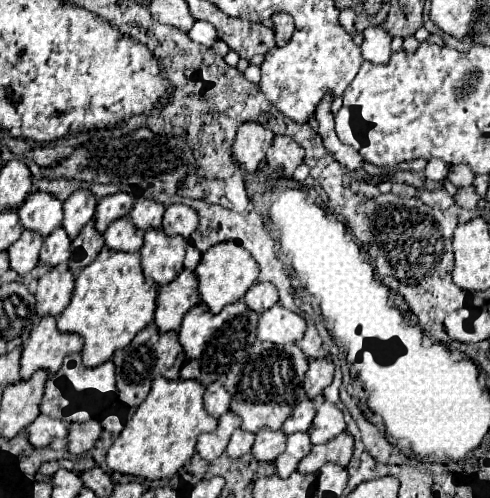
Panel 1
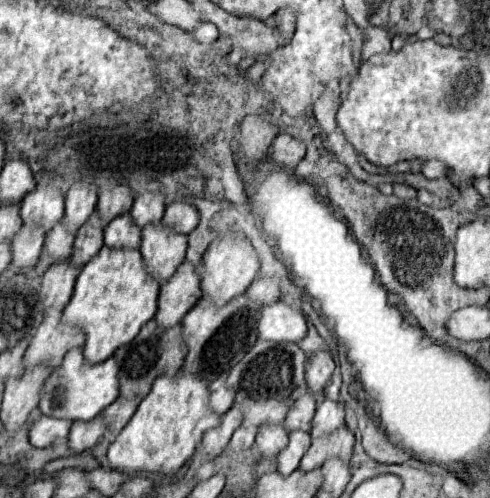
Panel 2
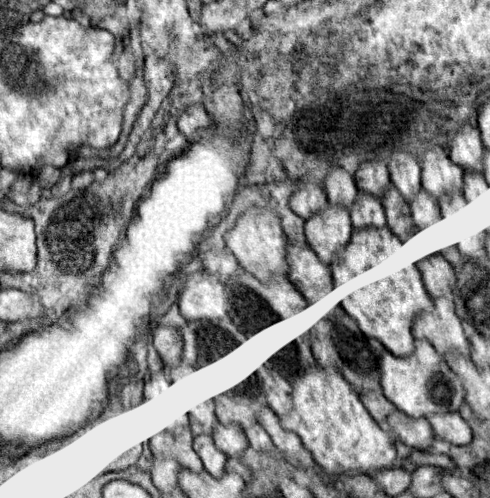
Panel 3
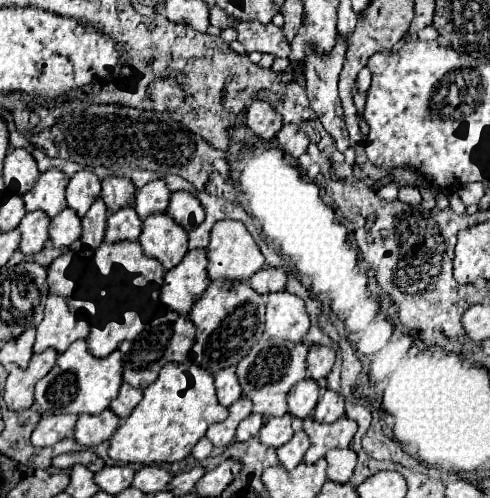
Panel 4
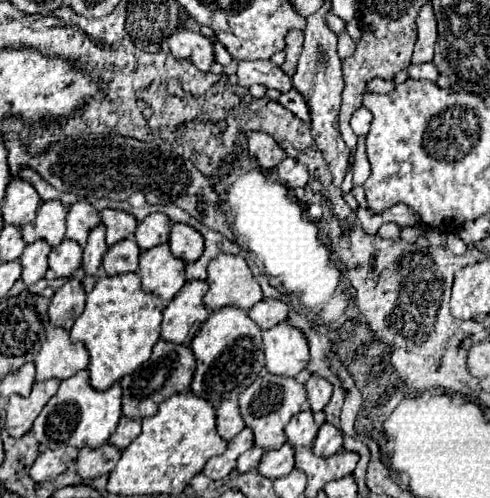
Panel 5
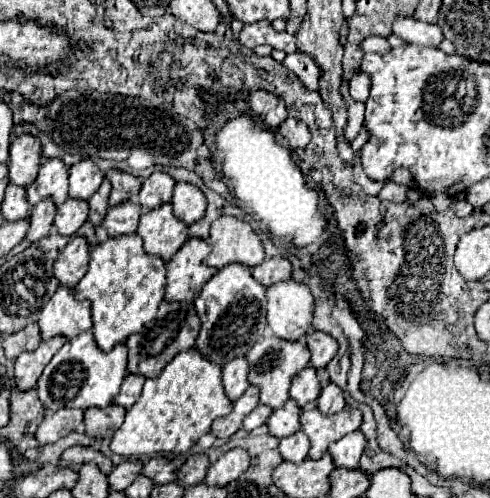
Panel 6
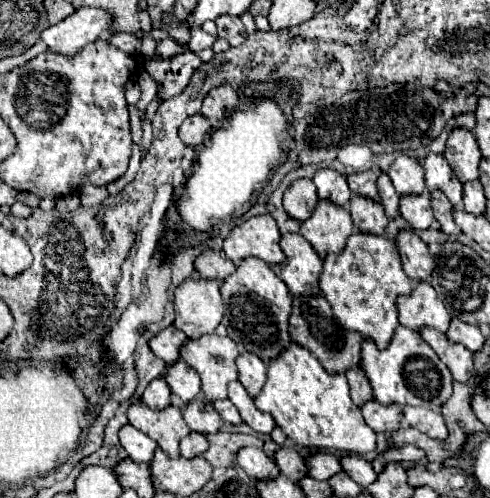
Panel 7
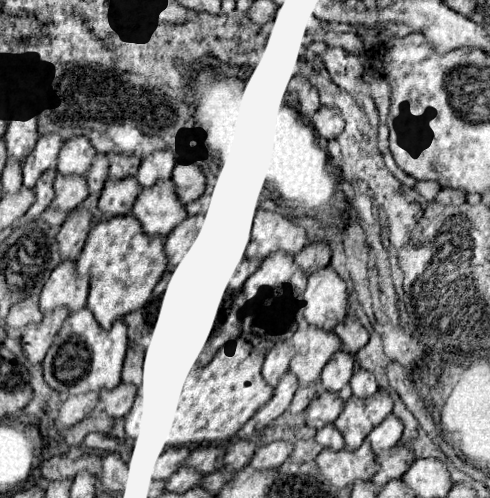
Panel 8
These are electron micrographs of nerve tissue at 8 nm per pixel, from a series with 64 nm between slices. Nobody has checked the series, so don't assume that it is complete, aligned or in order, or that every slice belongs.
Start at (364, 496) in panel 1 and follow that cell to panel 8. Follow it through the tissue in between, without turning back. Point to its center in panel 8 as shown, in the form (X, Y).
(430, 479)

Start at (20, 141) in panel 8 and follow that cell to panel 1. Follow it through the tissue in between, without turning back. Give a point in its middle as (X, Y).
(14, 184)

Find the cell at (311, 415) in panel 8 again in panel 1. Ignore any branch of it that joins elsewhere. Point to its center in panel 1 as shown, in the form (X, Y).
(269, 443)

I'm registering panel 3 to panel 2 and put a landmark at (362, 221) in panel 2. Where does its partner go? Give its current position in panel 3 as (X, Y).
(124, 202)

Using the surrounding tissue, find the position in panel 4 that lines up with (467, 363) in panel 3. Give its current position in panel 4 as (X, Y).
(32, 368)

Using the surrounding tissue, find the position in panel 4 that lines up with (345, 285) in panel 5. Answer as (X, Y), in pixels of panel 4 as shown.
(347, 248)

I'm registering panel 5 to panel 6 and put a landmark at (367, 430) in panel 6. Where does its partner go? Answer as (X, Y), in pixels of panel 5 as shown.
(364, 467)

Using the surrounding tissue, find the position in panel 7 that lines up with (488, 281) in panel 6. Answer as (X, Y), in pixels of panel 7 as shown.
(1, 281)

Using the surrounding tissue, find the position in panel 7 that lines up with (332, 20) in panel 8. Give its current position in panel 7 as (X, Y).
(185, 26)

